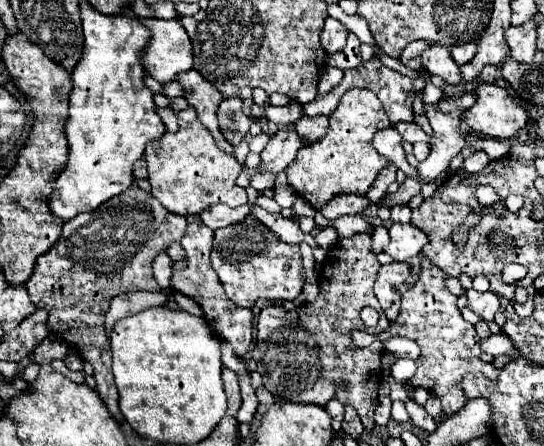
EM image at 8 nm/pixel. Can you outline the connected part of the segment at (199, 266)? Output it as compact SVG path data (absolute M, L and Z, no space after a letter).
M190 223L188 225L186 235L180 239L182 249L186 251L186 259L172 263L172 279L170 279L170 285L178 293L192 297L200 305L200 309L204 313L204 319L210 325L212 333L216 337L220 337L220 341L232 345L232 349L240 357L244 357L246 351L250 349L250 343L252 343L252 319L254 319L254 315L252 315L252 309L240 307L240 305L236 305L234 301L230 301L226 297L224 287L222 287L222 281L218 279L216 271L210 265L212 241L214 241L214 231L212 229L208 229L202 223Z

